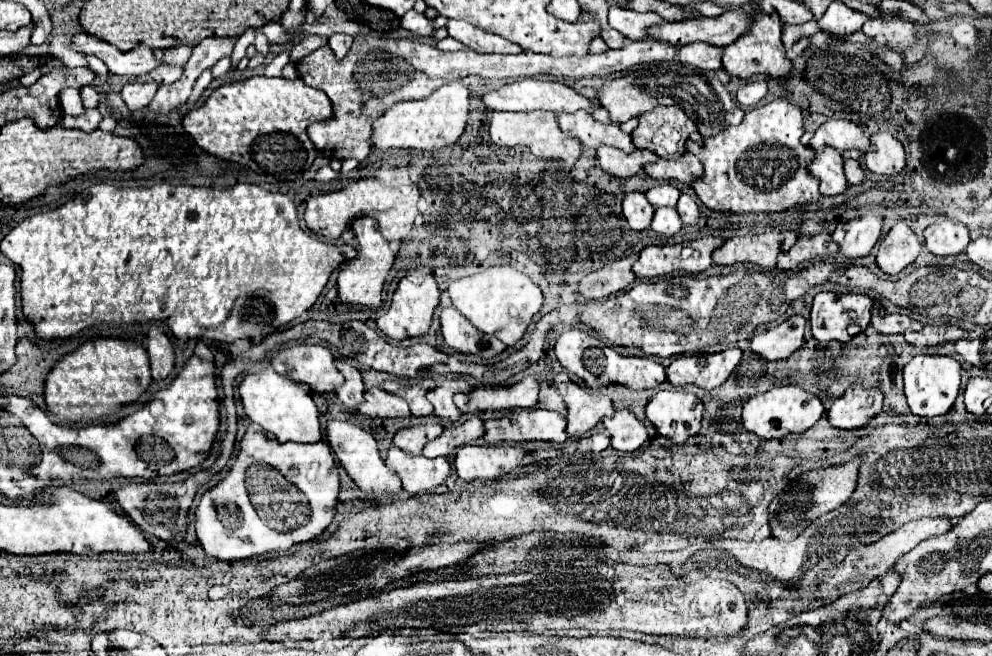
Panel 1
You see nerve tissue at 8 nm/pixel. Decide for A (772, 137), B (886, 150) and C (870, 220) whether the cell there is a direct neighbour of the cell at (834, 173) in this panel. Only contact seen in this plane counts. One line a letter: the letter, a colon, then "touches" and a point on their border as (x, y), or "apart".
A: touches (814, 175)
B: apart
C: apart

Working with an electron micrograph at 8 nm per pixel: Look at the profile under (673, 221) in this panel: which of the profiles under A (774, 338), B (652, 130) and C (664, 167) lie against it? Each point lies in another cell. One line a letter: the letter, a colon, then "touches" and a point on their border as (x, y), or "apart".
A: apart
B: apart
C: apart

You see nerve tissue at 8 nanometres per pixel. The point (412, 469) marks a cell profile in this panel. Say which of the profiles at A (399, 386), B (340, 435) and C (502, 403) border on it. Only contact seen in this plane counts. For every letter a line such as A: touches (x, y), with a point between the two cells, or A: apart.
A: apart
B: touches (394, 473)
C: apart

